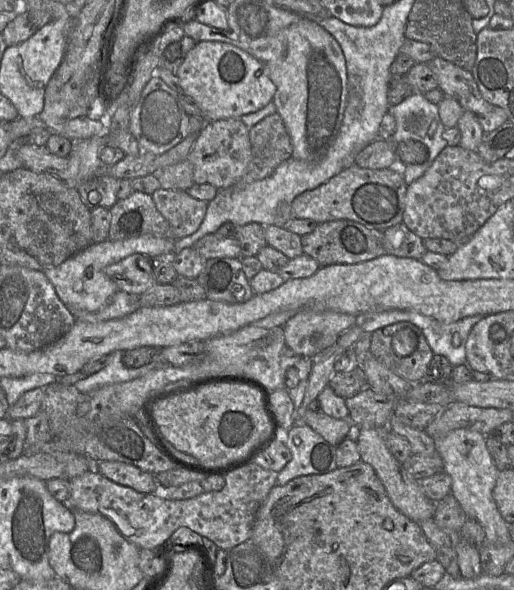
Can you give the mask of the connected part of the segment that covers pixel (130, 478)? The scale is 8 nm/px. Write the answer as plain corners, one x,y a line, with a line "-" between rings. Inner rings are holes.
100,461
98,472
119,485
132,488
140,493
154,493
157,488
155,475
118,461

